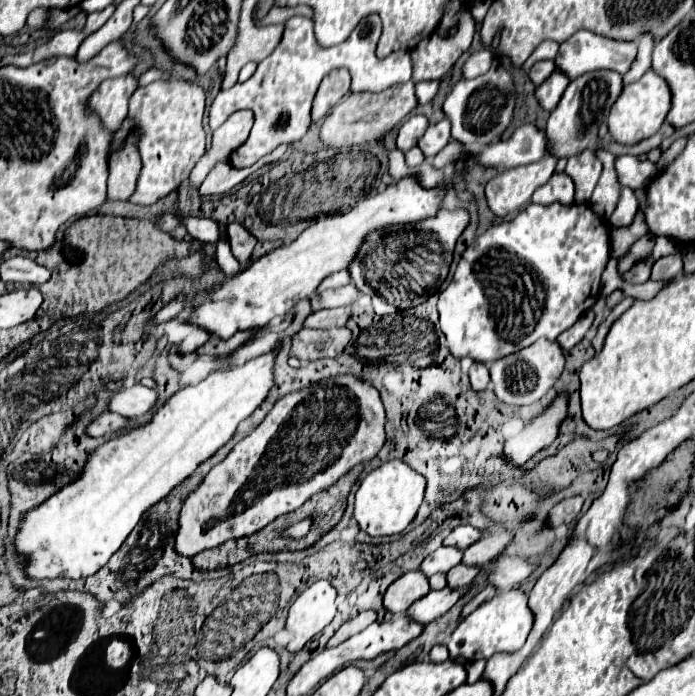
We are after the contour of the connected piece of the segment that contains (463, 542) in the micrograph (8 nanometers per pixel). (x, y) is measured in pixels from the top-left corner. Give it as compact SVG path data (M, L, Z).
M459 525L455 527L443 541L443 545L451 545L457 549L467 549L469 545L473 545L477 539L481 537L481 531L471 527L471 525Z

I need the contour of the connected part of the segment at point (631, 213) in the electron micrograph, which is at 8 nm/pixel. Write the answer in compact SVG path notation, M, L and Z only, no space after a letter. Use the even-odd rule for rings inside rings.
M623 187L621 193L619 193L619 201L617 201L617 207L613 211L613 215L609 217L611 225L613 227L621 227L621 225L629 225L633 221L637 213L637 199L635 199L635 193L633 189L629 187Z

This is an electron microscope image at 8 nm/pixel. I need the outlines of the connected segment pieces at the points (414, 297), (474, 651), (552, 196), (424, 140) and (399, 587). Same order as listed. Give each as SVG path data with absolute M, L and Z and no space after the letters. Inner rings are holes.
M439 209L439 213L427 221L415 225L391 225L379 233L371 233L363 249L359 249L359 257L351 263L349 271L353 283L361 293L373 297L373 303L381 313L387 313L387 307L391 307L385 301L391 301L397 309L409 309L423 303L425 297L435 293L445 281L455 241L467 223L469 213L465 209ZM359 265L363 267L363 275L359 275Z
M519 587L503 591L495 595L491 601L479 605L471 615L467 615L459 623L459 627L451 635L451 641L447 643L449 653L451 657L463 655L467 661L471 661L471 659L489 659L491 655L501 651L515 651L525 643L533 627L533 621L535 613L529 609L527 593Z
M553 173L553 177L533 193L533 201L541 205L549 205L553 201L571 203L573 201L571 177L567 173Z
M443 119L435 125L429 125L425 135L419 139L419 149L423 151L425 157L437 155L451 139L451 121Z
M409 571L395 579L383 597L383 605L391 613L405 613L413 601L431 591L427 577L421 571Z

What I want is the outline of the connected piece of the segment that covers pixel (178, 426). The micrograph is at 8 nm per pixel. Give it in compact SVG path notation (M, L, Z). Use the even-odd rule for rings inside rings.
M269 351L241 367L213 371L201 383L177 391L159 407L151 423L95 449L75 483L49 497L39 509L25 513L15 545L29 559L27 573L35 579L59 575L79 579L99 571L141 515L223 447L237 425L261 405L273 387L273 359L275 351Z

